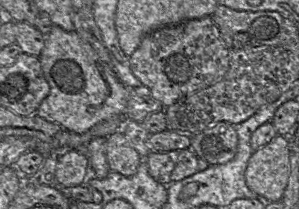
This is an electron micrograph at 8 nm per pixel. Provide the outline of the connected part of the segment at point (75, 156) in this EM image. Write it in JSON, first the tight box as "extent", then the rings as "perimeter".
{"extent":[55,149,90,187],"perimeter":[[[68,149],[57,156],[55,179],[64,187],[72,187],[87,182],[90,164],[84,150]]]}

